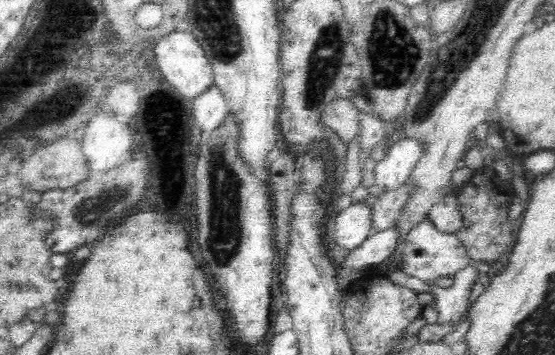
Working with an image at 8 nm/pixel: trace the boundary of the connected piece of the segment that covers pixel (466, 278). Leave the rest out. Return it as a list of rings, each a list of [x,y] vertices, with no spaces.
[[[470,262],[467,267],[461,268],[452,276],[454,282],[450,287],[431,285],[434,294],[434,307],[438,312],[436,323],[460,323],[463,312],[468,306],[468,297],[472,288],[478,282],[478,267]]]

